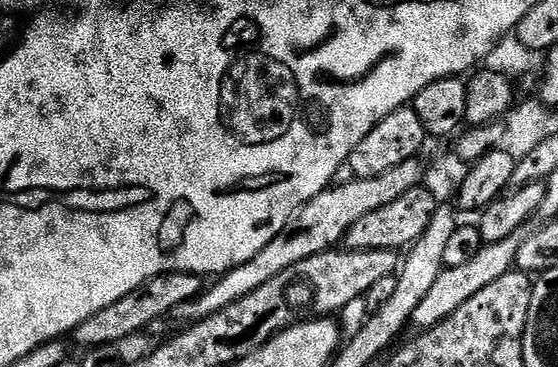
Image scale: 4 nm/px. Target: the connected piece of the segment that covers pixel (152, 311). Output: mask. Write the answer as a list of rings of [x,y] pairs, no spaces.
[[[161,274],[159,278],[145,282],[139,290],[128,292],[128,296],[124,296],[116,304],[88,316],[88,320],[84,320],[84,324],[80,324],[78,329],[73,331],[72,338],[75,338],[82,348],[93,348],[141,335],[141,330],[145,331],[156,320],[172,312],[172,308],[191,302],[203,289],[203,279],[197,274]]]

